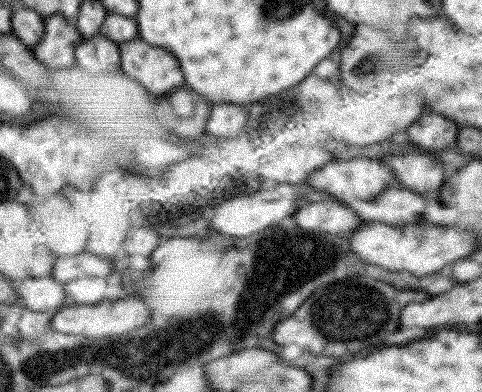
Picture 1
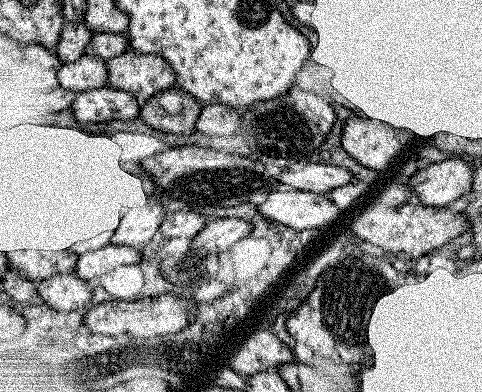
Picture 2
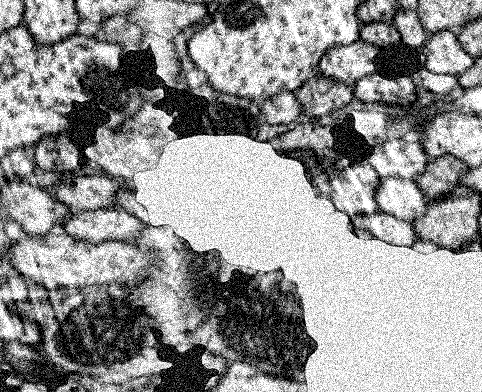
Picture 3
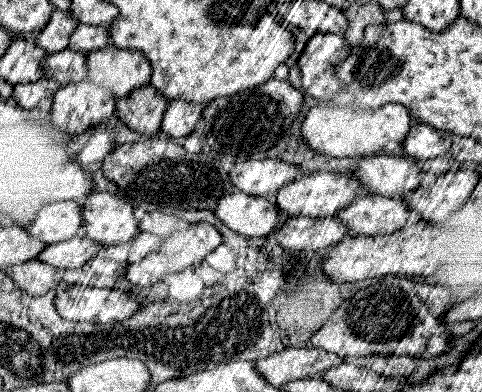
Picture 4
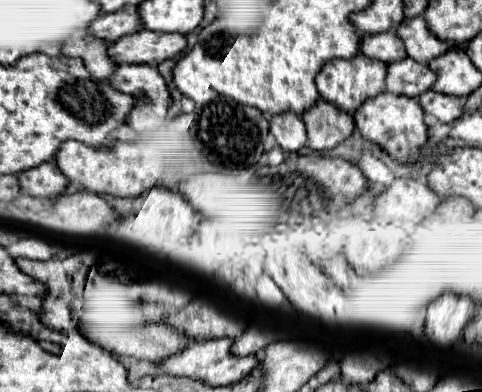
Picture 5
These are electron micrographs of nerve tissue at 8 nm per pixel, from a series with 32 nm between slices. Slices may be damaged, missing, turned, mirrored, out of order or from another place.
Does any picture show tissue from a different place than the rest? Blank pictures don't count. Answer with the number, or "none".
none

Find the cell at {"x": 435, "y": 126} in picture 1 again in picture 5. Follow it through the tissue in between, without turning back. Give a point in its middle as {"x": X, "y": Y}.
{"x": 46, "y": 181}

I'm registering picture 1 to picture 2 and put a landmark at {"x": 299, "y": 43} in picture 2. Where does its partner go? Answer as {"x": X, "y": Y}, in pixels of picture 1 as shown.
{"x": 327, "y": 36}

